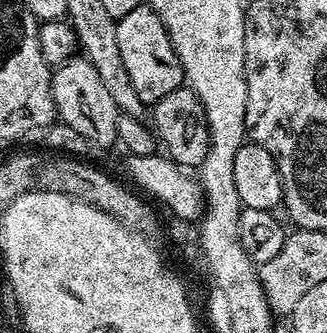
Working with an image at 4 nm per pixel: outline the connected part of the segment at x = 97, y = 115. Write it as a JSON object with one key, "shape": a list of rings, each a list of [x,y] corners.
{"shape":[[[72,57],[66,63],[62,63],[60,67],[54,68],[51,76],[51,92],[53,93],[53,101],[55,102],[56,116],[73,129],[77,129],[77,133],[81,133],[81,137],[89,137],[89,141],[96,148],[116,146],[119,134],[117,133],[117,125],[121,112],[117,105],[114,104],[112,95],[105,89],[104,82],[101,81],[100,74],[90,64],[88,59],[84,57]]]}

